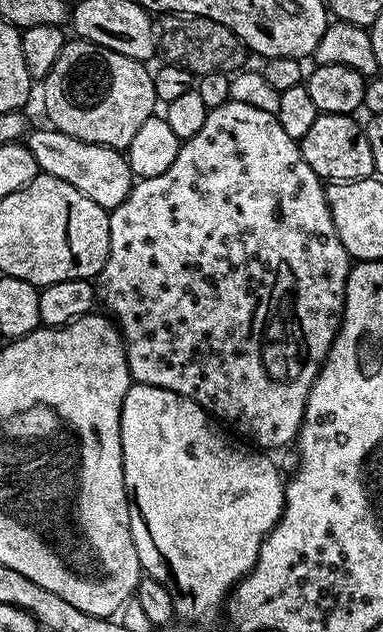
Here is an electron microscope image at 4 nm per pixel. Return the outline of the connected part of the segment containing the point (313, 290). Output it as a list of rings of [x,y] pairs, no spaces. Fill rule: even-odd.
[[[229,99],[223,106],[209,110],[199,134],[182,143],[179,154],[175,154],[175,162],[171,162],[163,174],[146,180],[138,179],[134,183],[124,202],[109,212],[109,229],[109,257],[101,275],[96,277],[95,287],[100,307],[106,308],[102,309],[121,330],[130,377],[138,384],[159,386],[191,398],[238,437],[241,435],[254,440],[249,442],[258,449],[270,450],[281,448],[284,444],[292,445],[305,422],[305,403],[311,386],[325,365],[333,339],[341,327],[341,311],[345,309],[345,287],[351,267],[349,251],[343,242],[339,242],[339,234],[327,206],[325,184],[315,170],[307,166],[300,143],[285,133],[274,113],[255,110],[255,106],[247,106],[247,102]]]

